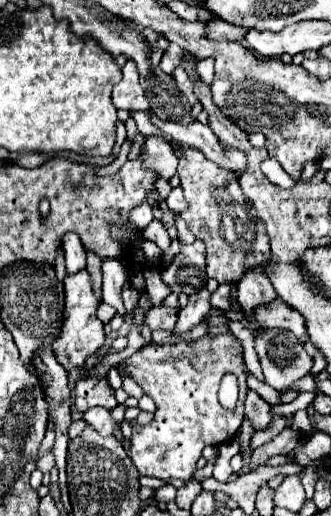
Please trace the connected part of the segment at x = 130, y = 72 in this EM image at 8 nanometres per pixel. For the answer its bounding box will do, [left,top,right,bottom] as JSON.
[113,60,149,112]

